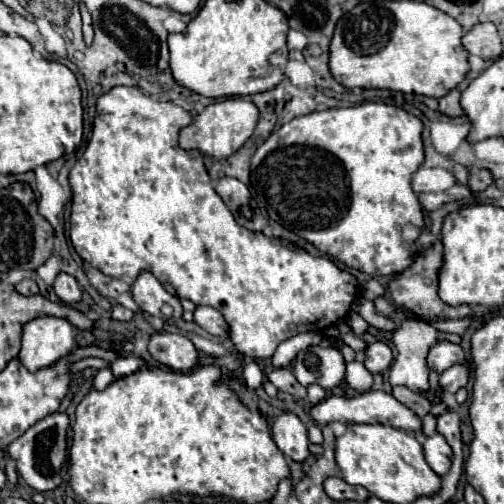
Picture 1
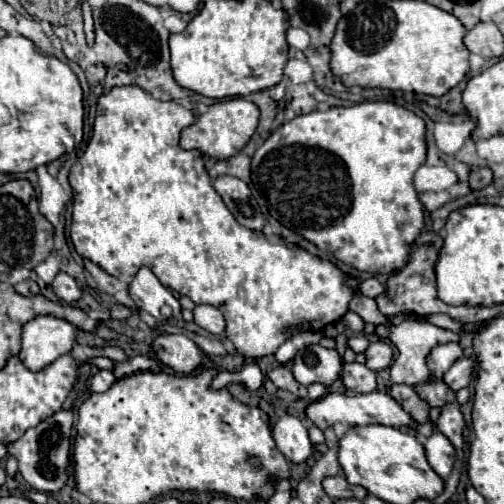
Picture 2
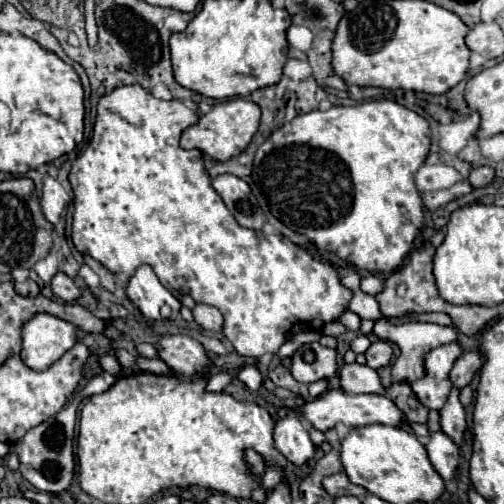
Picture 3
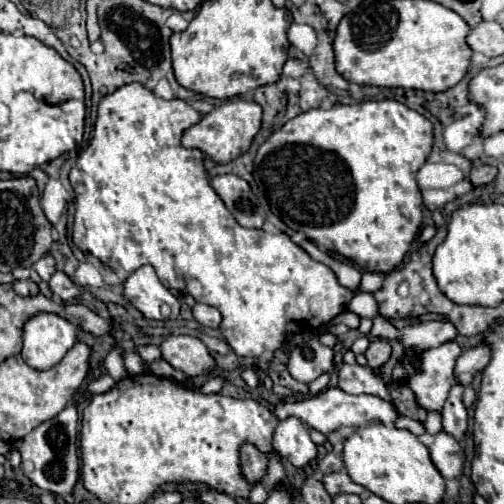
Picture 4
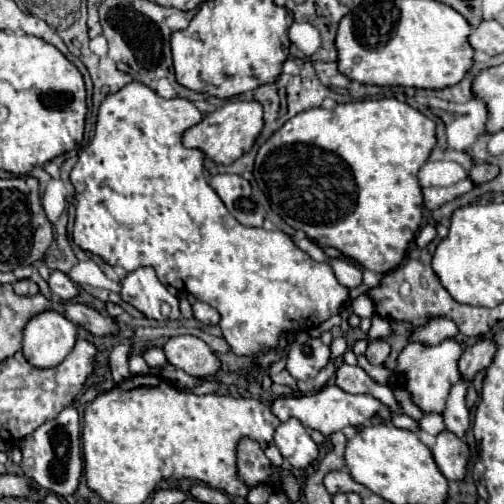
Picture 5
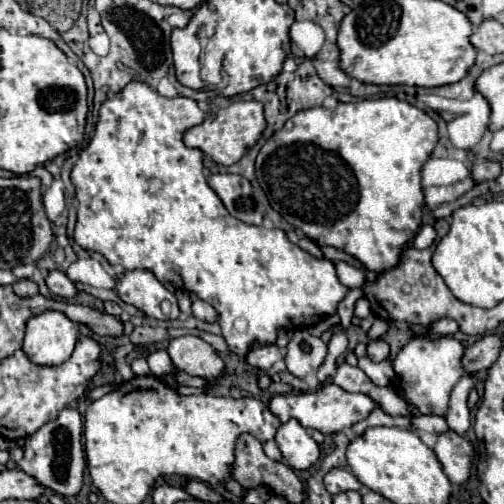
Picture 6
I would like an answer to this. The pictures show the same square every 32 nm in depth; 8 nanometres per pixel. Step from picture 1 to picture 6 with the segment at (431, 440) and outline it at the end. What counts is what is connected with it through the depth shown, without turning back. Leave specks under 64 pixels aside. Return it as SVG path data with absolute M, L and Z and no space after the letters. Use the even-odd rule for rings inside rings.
M452 430L442 432L438 434L434 454L450 482L464 484L468 480L470 466L472 466L472 454L474 454L470 440L466 440L464 436L458 436Z

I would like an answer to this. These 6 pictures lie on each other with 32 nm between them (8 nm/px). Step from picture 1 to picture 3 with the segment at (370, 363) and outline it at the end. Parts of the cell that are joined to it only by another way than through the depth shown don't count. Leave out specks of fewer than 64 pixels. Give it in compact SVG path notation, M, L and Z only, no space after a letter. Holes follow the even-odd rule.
M374 340L370 344L370 348L366 350L366 364L374 370L380 370L384 366L390 364L392 360L392 348L390 348L390 342L384 342L384 340Z

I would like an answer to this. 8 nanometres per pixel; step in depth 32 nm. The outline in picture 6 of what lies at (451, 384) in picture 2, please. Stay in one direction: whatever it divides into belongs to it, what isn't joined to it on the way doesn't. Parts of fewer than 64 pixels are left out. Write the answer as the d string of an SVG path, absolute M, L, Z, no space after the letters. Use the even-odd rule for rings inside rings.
M488 334L480 338L464 352L464 360L462 360L464 372L474 376L480 370L488 370L496 362L500 348L502 348L502 338L498 334Z

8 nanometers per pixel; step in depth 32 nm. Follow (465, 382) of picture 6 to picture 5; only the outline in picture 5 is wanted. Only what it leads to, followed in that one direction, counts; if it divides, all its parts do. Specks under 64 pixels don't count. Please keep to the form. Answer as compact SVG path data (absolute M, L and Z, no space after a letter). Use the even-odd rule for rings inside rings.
M464 380L454 384L452 390L450 390L450 396L446 400L446 408L442 412L446 430L456 434L458 438L464 438L464 432L470 426L470 414L468 414L468 408L464 404L466 388L468 388L468 382L464 382Z

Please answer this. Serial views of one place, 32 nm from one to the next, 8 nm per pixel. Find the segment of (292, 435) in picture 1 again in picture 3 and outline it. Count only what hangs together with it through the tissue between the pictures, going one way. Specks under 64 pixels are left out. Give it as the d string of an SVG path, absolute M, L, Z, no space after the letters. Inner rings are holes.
M288 414L276 422L274 444L286 456L286 460L296 466L308 462L316 450L306 426L294 414Z

